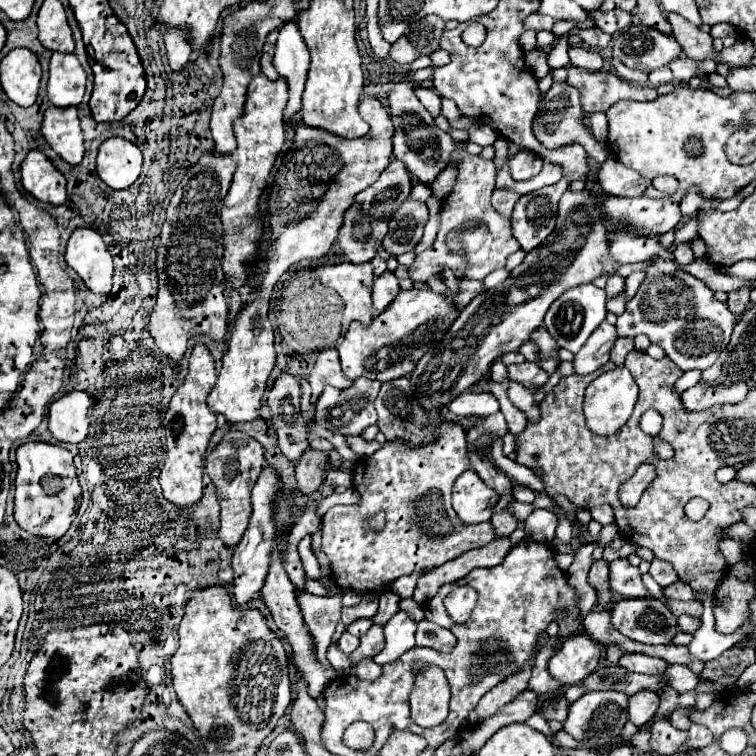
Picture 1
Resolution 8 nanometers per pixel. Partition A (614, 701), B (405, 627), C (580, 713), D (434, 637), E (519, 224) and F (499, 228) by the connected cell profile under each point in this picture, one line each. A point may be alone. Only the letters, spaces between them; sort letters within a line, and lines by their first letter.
A C
B
D
E
F

